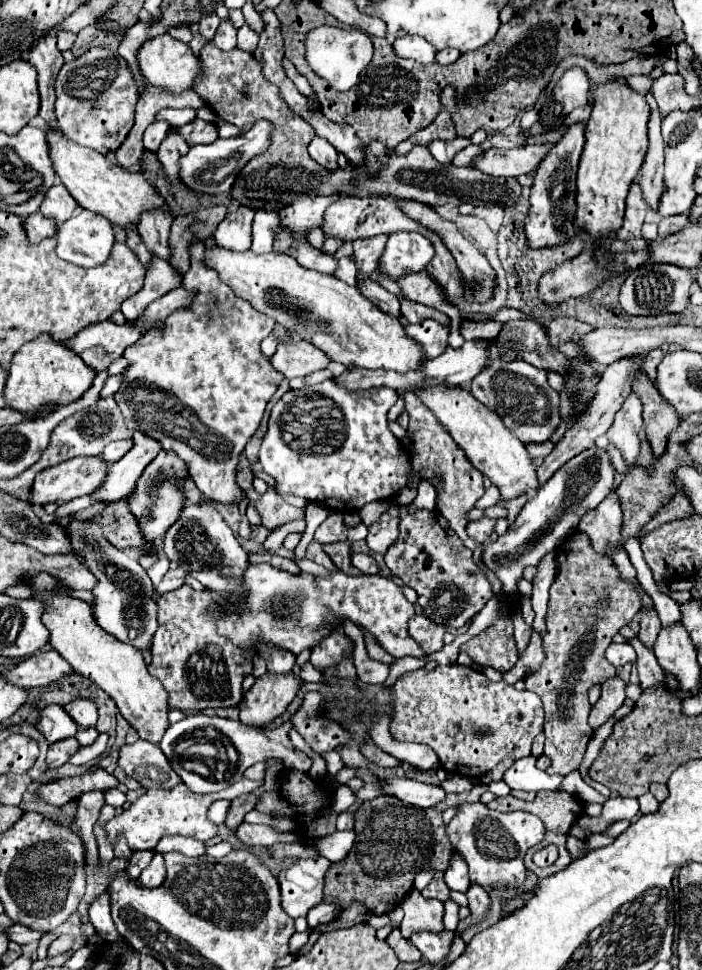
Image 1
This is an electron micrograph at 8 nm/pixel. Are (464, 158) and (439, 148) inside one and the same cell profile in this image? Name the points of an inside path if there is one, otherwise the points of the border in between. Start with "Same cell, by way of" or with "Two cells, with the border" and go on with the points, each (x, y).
Two cells, with the border (451, 163), (454, 160), (454, 157), (463, 148), (466, 148), (469, 144), (471, 144)

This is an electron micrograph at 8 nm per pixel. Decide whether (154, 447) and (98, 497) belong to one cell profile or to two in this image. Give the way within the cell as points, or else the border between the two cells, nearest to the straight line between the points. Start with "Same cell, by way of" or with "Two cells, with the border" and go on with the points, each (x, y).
Same cell, by way of (148, 456), (105, 495)

